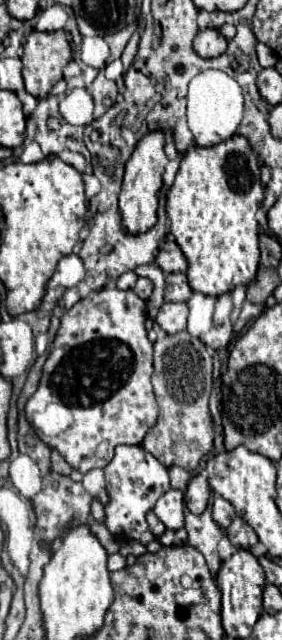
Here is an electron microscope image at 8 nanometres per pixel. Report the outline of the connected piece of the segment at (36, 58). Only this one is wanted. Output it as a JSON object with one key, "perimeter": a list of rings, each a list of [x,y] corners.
{"perimeter":[[[33,30],[23,44],[23,80],[29,94],[45,98],[53,84],[63,78],[63,68],[71,60],[71,44],[65,30]]]}

